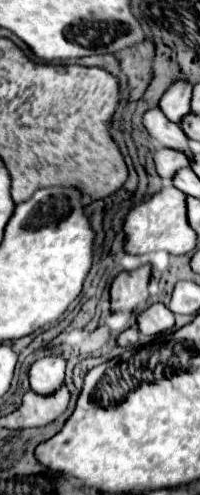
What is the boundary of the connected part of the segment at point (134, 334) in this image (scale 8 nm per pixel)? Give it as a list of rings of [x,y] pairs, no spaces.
[[[130,328],[130,330],[126,330],[126,332],[122,332],[122,334],[118,336],[118,344],[120,344],[120,346],[132,346],[132,344],[136,344],[138,340],[140,340],[138,328]]]

